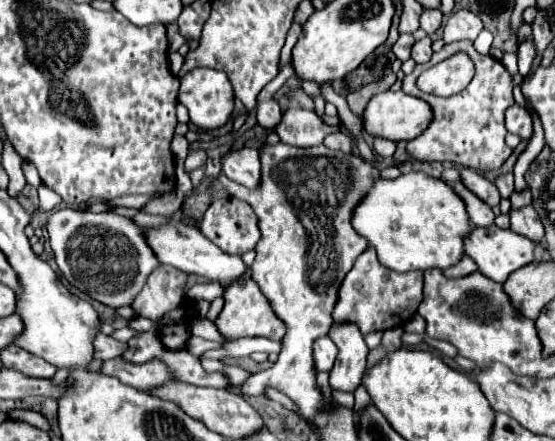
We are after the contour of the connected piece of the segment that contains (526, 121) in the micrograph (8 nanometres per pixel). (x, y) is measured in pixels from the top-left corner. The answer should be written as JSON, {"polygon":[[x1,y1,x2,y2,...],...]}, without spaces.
{"polygon":[[514,102,506,108,506,130,520,136,522,140,528,140,532,136,532,118,524,106]]}

